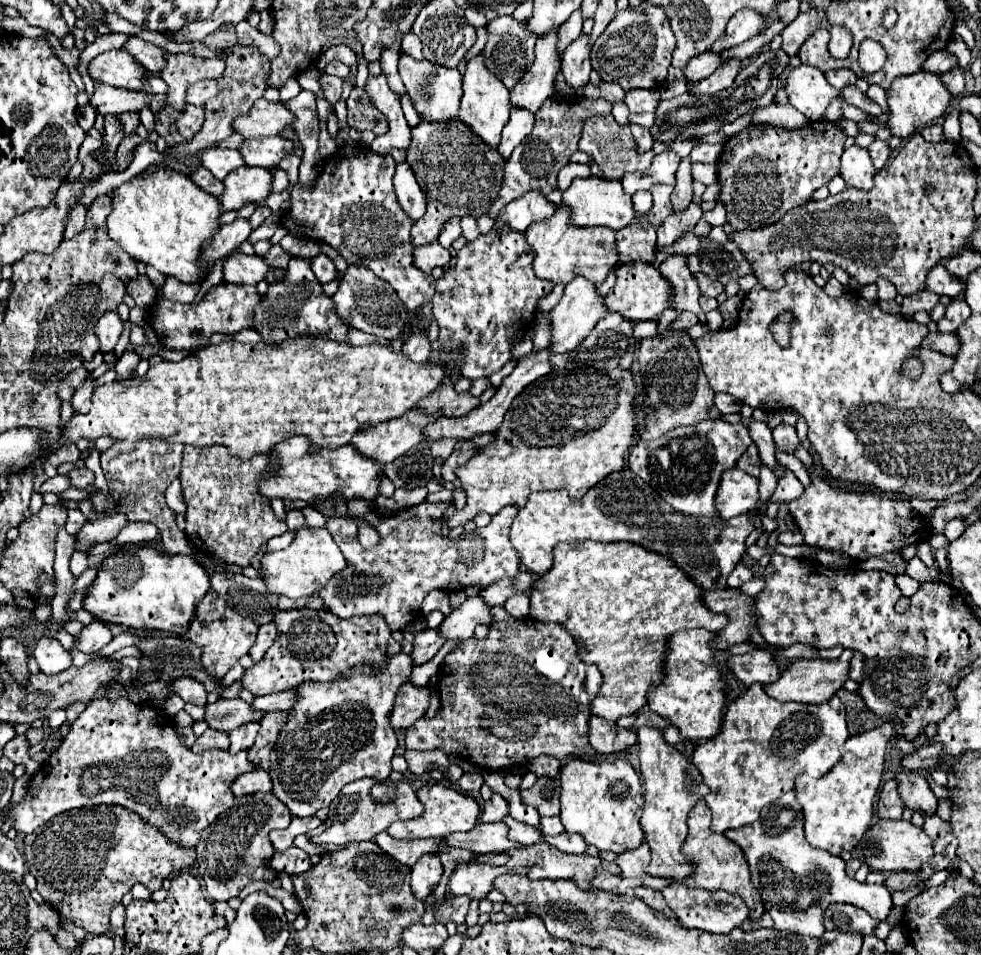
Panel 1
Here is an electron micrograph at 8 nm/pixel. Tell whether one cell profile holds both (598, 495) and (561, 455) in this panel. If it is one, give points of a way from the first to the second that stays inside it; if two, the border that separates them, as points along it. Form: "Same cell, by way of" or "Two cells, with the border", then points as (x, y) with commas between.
Two cells, with the border (528, 500), (528, 497), (535, 492), (562, 489), (567, 491), (572, 499), (580, 500), (597, 482), (604, 480), (609, 474), (622, 470), (625, 467)

